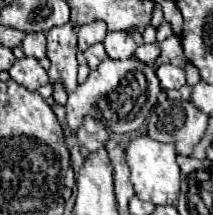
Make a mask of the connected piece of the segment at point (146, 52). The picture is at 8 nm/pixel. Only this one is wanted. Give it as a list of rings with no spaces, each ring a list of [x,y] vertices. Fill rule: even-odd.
[[[145,43],[145,45],[137,47],[135,57],[137,57],[139,61],[143,61],[143,63],[151,65],[151,63],[155,63],[155,61],[157,61],[159,53],[161,53],[161,51],[159,51],[159,45],[157,45],[157,43]]]

